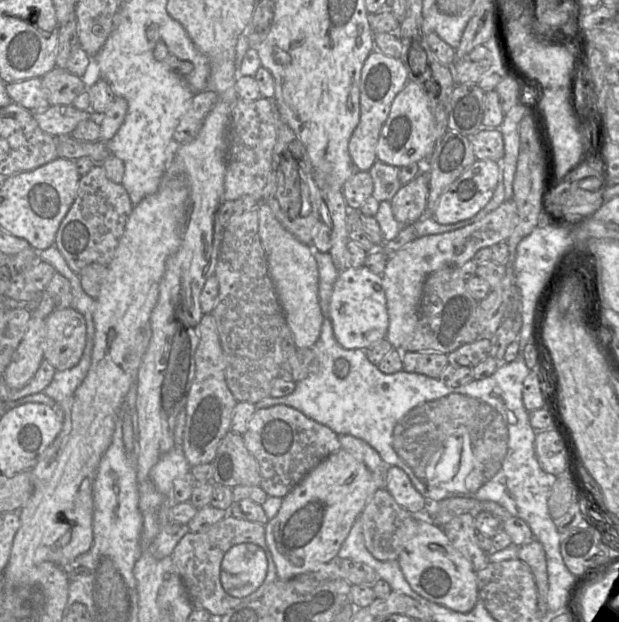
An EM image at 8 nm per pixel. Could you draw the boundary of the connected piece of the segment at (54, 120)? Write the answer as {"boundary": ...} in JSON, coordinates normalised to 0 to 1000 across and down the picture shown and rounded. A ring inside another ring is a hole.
{"boundary":[[[81,169],[53,185],[63,204],[82,219],[113,217],[129,196],[152,188],[149,178],[132,178],[118,169]]]}

